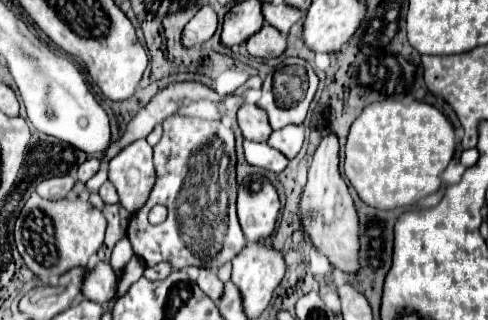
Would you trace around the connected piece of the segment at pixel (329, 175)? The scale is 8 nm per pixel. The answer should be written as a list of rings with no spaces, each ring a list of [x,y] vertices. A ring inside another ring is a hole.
[[[334,134],[322,138],[318,150],[312,156],[308,182],[300,200],[302,224],[314,244],[322,250],[322,254],[342,272],[358,270],[358,216],[354,210],[354,202],[350,198],[348,186],[338,170],[338,140]],[[306,216],[306,220],[304,220]]]

